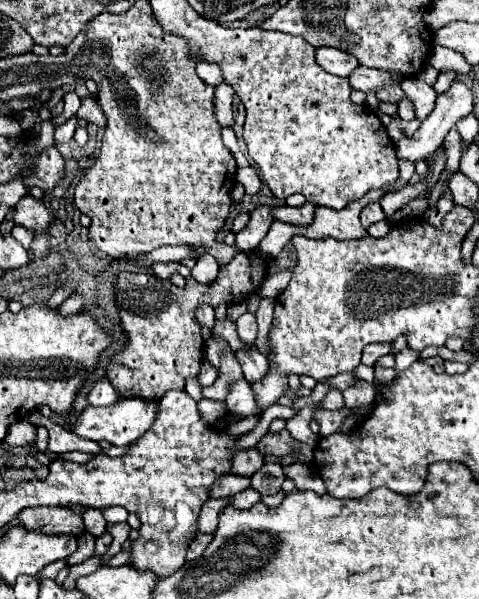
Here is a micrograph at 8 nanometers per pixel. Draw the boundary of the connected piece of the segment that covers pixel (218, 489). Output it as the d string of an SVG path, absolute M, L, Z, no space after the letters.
M226 474L224 478L216 478L212 490L210 490L210 498L228 498L234 496L242 490L246 490L250 486L250 478L244 476L234 476L234 474Z

